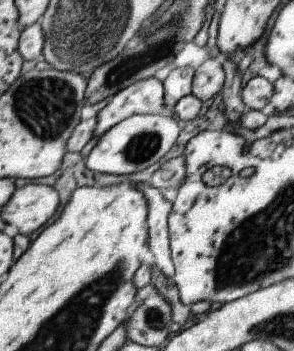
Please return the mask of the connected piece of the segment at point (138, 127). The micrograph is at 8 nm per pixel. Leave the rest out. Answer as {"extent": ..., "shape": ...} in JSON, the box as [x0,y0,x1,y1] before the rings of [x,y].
{"extent":[84,114,177,174],"shape":[[[134,114],[117,122],[100,136],[84,159],[85,167],[102,174],[134,174],[156,164],[176,142],[177,118],[174,115]]]}

